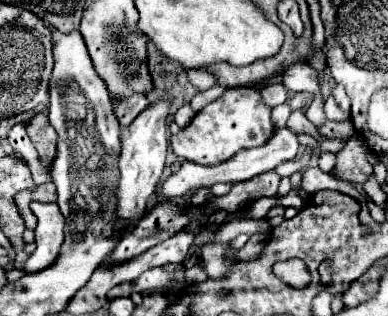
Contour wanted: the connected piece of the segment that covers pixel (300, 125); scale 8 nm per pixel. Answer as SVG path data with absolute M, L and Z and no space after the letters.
M293 112L291 118L289 118L289 122L287 122L287 128L291 128L291 130L297 132L297 134L309 134L309 136L313 136L317 142L325 142L325 140L327 140L327 138L317 130L317 126L307 120L307 116L305 116L303 112Z

